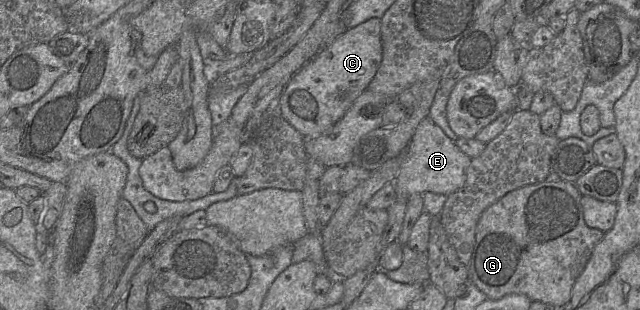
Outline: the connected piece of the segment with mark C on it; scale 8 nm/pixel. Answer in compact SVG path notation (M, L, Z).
M371 18L320 49L287 83L281 93L278 114L304 138L317 138L329 131L368 89L382 61L381 21Z

